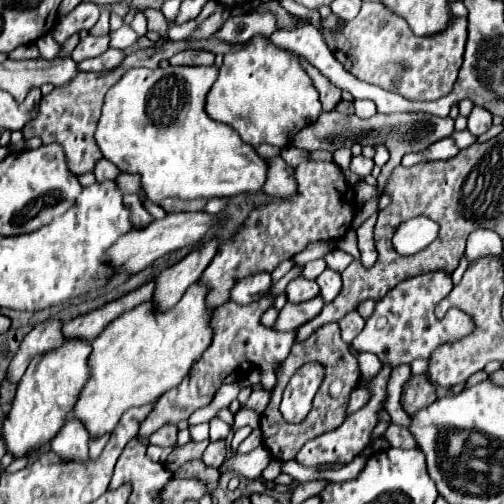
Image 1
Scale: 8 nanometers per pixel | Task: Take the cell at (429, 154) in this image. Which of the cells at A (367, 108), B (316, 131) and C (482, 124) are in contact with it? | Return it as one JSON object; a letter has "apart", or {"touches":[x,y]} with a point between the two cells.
{"A":"apart","B":{"touches":[424,149]},"C":"apart"}

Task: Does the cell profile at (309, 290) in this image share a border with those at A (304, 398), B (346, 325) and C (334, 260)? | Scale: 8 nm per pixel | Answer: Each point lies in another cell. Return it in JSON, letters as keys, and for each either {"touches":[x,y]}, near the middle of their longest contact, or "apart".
{"A":"apart","B":"apart","C":"apart"}

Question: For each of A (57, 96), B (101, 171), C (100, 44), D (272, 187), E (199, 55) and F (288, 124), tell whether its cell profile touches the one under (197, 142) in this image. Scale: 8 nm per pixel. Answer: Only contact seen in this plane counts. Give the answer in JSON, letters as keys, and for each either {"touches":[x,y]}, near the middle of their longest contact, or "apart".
{"A":{"touches":[100,115]},"B":{"touches":[112,163]},"C":"apart","D":{"touches":[265,174]},"E":{"touches":[191,65]},"F":{"touches":[220,121]}}

